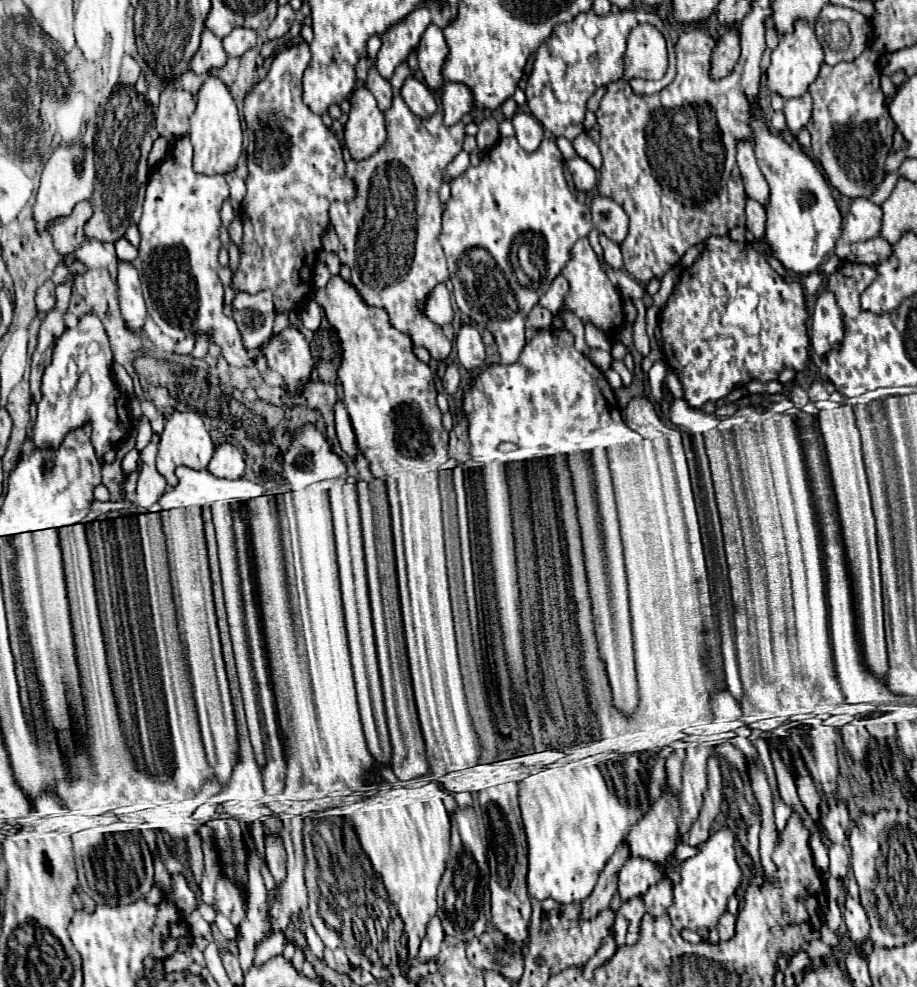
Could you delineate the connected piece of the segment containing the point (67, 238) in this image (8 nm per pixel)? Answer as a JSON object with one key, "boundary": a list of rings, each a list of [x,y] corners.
{"boundary":[[[87,201],[87,203],[77,203],[71,215],[63,219],[55,219],[51,227],[51,235],[53,235],[53,245],[59,253],[63,255],[75,253],[75,249],[83,241],[83,227],[91,215],[93,215],[93,207]]]}

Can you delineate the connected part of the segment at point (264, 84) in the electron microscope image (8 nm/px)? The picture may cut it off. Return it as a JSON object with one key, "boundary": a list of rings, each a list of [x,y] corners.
{"boundary":[[[301,41],[275,55],[267,75],[255,83],[243,101],[243,117],[247,131],[251,135],[247,155],[249,155],[249,177],[247,177],[247,197],[243,201],[241,223],[245,229],[243,245],[239,249],[239,269],[233,273],[233,287],[245,293],[255,293],[255,289],[269,289],[273,293],[275,307],[301,311],[311,297],[313,287],[309,287],[309,277],[313,275],[313,265],[317,251],[321,249],[321,235],[329,225],[329,205],[333,201],[349,201],[355,195],[355,181],[347,179],[345,161],[341,157],[341,145],[337,137],[323,125],[321,117],[315,115],[301,99],[303,87],[301,77],[311,61],[309,45]]]}

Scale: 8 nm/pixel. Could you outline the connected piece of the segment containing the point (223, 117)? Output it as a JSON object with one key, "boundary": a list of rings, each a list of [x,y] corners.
{"boundary":[[[209,75],[197,93],[197,109],[191,115],[189,137],[195,149],[195,155],[193,155],[195,171],[203,175],[215,175],[215,173],[225,175],[235,169],[237,159],[241,155],[241,143],[243,143],[241,119],[237,115],[235,101],[227,85],[215,75]]]}

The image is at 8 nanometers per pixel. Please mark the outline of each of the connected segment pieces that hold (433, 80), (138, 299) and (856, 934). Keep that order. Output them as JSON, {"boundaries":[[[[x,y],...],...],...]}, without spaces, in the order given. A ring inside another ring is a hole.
{"boundaries":[[[[431,23],[431,27],[427,27],[427,31],[421,35],[417,51],[419,51],[419,69],[423,73],[425,83],[431,89],[439,89],[443,85],[441,67],[449,53],[443,31]]],[[[119,259],[117,287],[119,287],[119,305],[121,305],[121,313],[125,317],[125,323],[135,331],[141,329],[145,323],[147,307],[145,307],[145,299],[141,293],[139,273],[135,271],[133,263]]],[[[845,895],[845,901],[843,901],[843,919],[847,923],[851,941],[857,947],[863,947],[869,941],[869,919],[867,919],[861,903],[851,899],[849,895]]]]}

